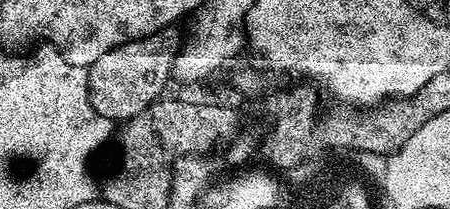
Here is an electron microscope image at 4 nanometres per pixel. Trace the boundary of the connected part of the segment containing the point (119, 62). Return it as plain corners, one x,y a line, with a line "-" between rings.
178,26
166,27
163,31
153,33
144,39
129,41
125,45
117,45
117,49
109,49
109,53
97,57
87,68
87,98
101,117
109,117
113,121
126,121
137,117
149,105
153,105
164,94
167,82
172,82
171,70
179,48
185,42
184,32

